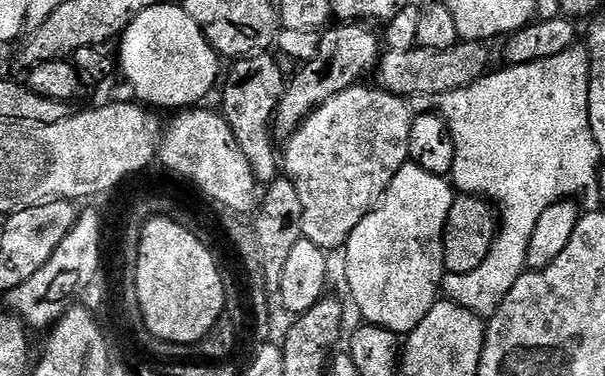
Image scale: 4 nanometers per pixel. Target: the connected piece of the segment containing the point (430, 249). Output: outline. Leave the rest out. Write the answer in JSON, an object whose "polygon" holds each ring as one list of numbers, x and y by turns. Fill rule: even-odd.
{"polygon":[[408,161,396,173,396,177,392,177,388,189,376,206,363,217,360,225,356,225,344,248,346,283,367,324,395,333,409,333,420,325,425,315,439,301,444,278,442,234,444,221,448,221,448,209,452,209,455,197,455,188,443,176,424,173,424,169]]}

